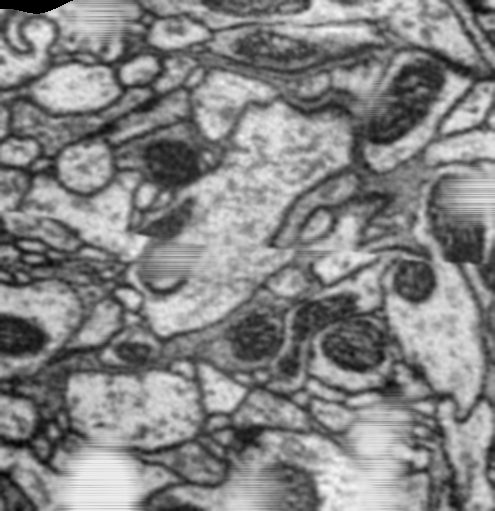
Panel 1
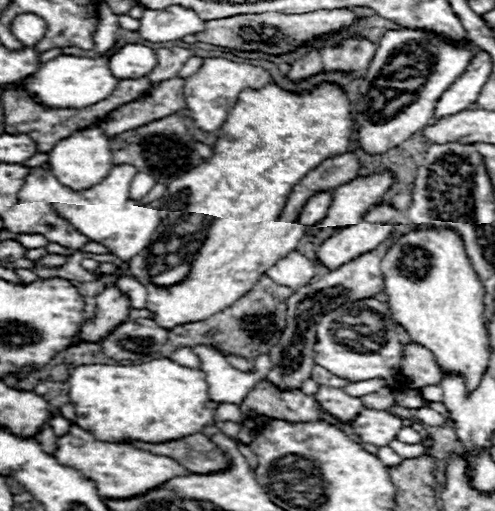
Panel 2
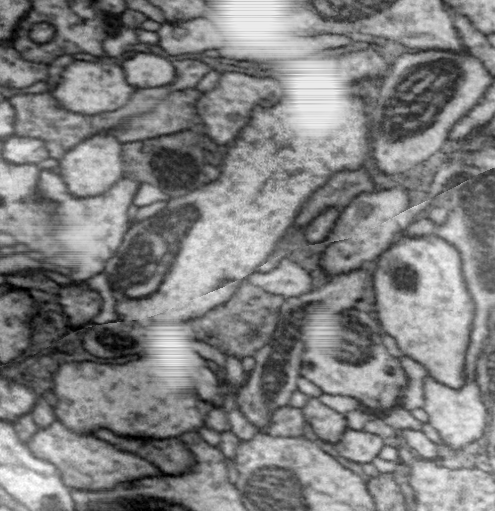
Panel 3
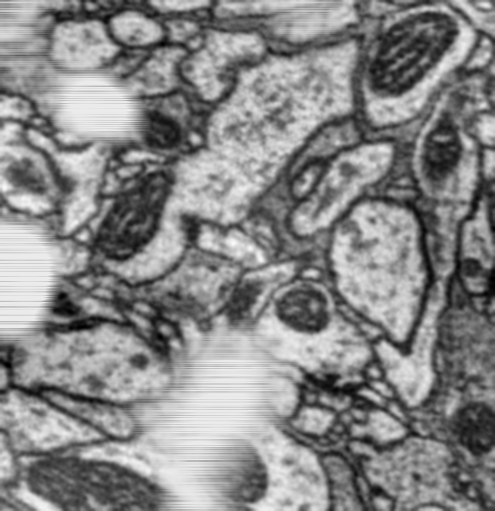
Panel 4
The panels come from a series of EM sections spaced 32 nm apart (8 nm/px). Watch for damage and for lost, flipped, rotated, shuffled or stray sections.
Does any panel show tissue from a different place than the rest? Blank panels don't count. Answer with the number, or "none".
none

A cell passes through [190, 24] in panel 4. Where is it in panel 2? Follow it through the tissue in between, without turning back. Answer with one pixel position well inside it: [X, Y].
[169, 60]

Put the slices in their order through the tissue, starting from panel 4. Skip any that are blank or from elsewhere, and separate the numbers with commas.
4, 3, 2, 1

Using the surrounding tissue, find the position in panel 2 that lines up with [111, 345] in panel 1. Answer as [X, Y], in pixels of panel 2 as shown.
[116, 339]

